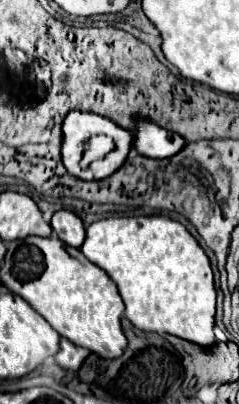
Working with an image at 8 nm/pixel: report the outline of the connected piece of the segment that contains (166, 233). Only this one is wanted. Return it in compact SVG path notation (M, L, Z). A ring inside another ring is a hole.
M131 216L131 218L103 218L87 228L87 238L81 246L87 260L103 268L117 284L119 294L125 302L125 316L143 332L173 334L183 340L195 342L199 346L213 346L213 326L217 292L211 262L199 242L189 234L189 230L167 216Z

